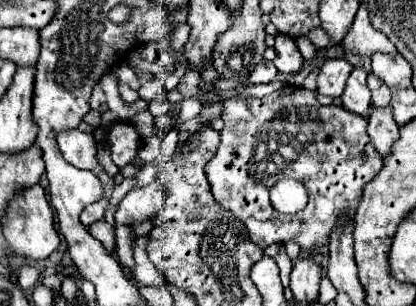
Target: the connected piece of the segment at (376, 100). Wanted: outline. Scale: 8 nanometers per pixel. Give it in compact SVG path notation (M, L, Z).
M372 73L368 77L368 87L372 91L372 103L370 103L370 107L376 107L376 109L388 107L388 103L390 103L390 89L382 81L378 81Z

